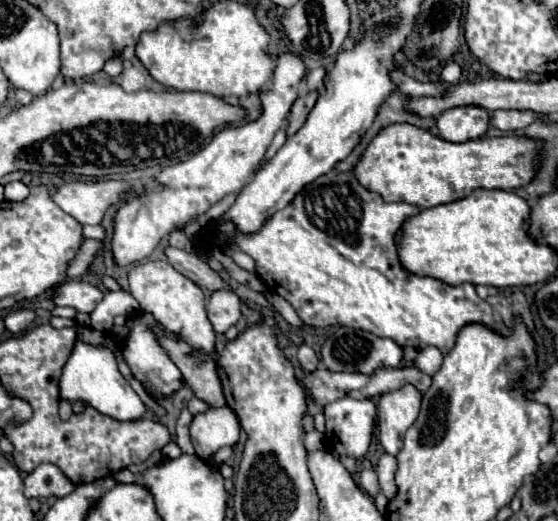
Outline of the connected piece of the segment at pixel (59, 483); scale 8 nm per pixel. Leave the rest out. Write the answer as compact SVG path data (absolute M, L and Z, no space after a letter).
M40 464L34 472L24 478L24 494L28 498L62 498L68 496L72 490L74 484L54 464Z

